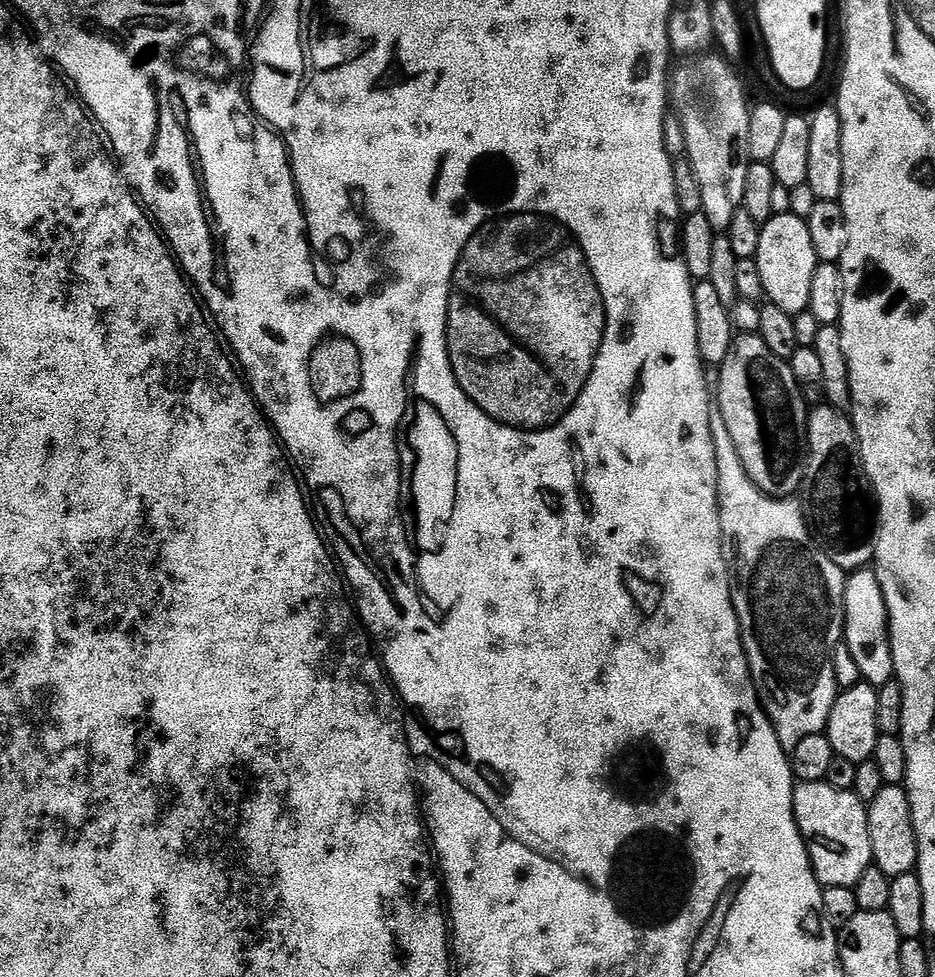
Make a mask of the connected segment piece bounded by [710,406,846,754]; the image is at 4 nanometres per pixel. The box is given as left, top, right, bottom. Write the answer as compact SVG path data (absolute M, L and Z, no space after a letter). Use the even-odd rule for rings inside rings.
M713 406L710 410L710 430L714 438L714 454L718 462L718 486L716 497L720 507L720 534L730 549L730 579L732 581L732 604L736 607L738 622L740 623L740 636L744 639L744 655L748 658L748 669L752 672L752 682L756 686L756 692L760 695L760 705L764 707L764 713L768 721L774 726L778 734L778 742L784 751L791 753L802 742L802 738L810 738L810 734L824 732L828 726L830 710L834 706L838 695L836 679L834 678L834 666L832 665L832 651L841 643L844 634L844 581L846 573L825 554L823 548L816 543L804 518L804 509L801 501L796 498L777 498L768 496L746 474L742 462L738 458L738 450L730 438L730 430L726 430L726 422L722 418L719 407Z

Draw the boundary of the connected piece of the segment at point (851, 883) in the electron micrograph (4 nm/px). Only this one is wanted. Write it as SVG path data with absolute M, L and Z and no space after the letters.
M822 780L809 784L797 783L794 787L794 814L820 885L824 888L855 888L858 878L873 867L865 801L855 791L834 790L834 786Z

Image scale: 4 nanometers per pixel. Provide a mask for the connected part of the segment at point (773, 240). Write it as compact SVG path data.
M792 212L772 215L760 229L755 261L758 274L762 274L764 295L771 303L777 304L793 317L799 312L808 311L810 282L814 282L814 270L818 261L807 219Z

